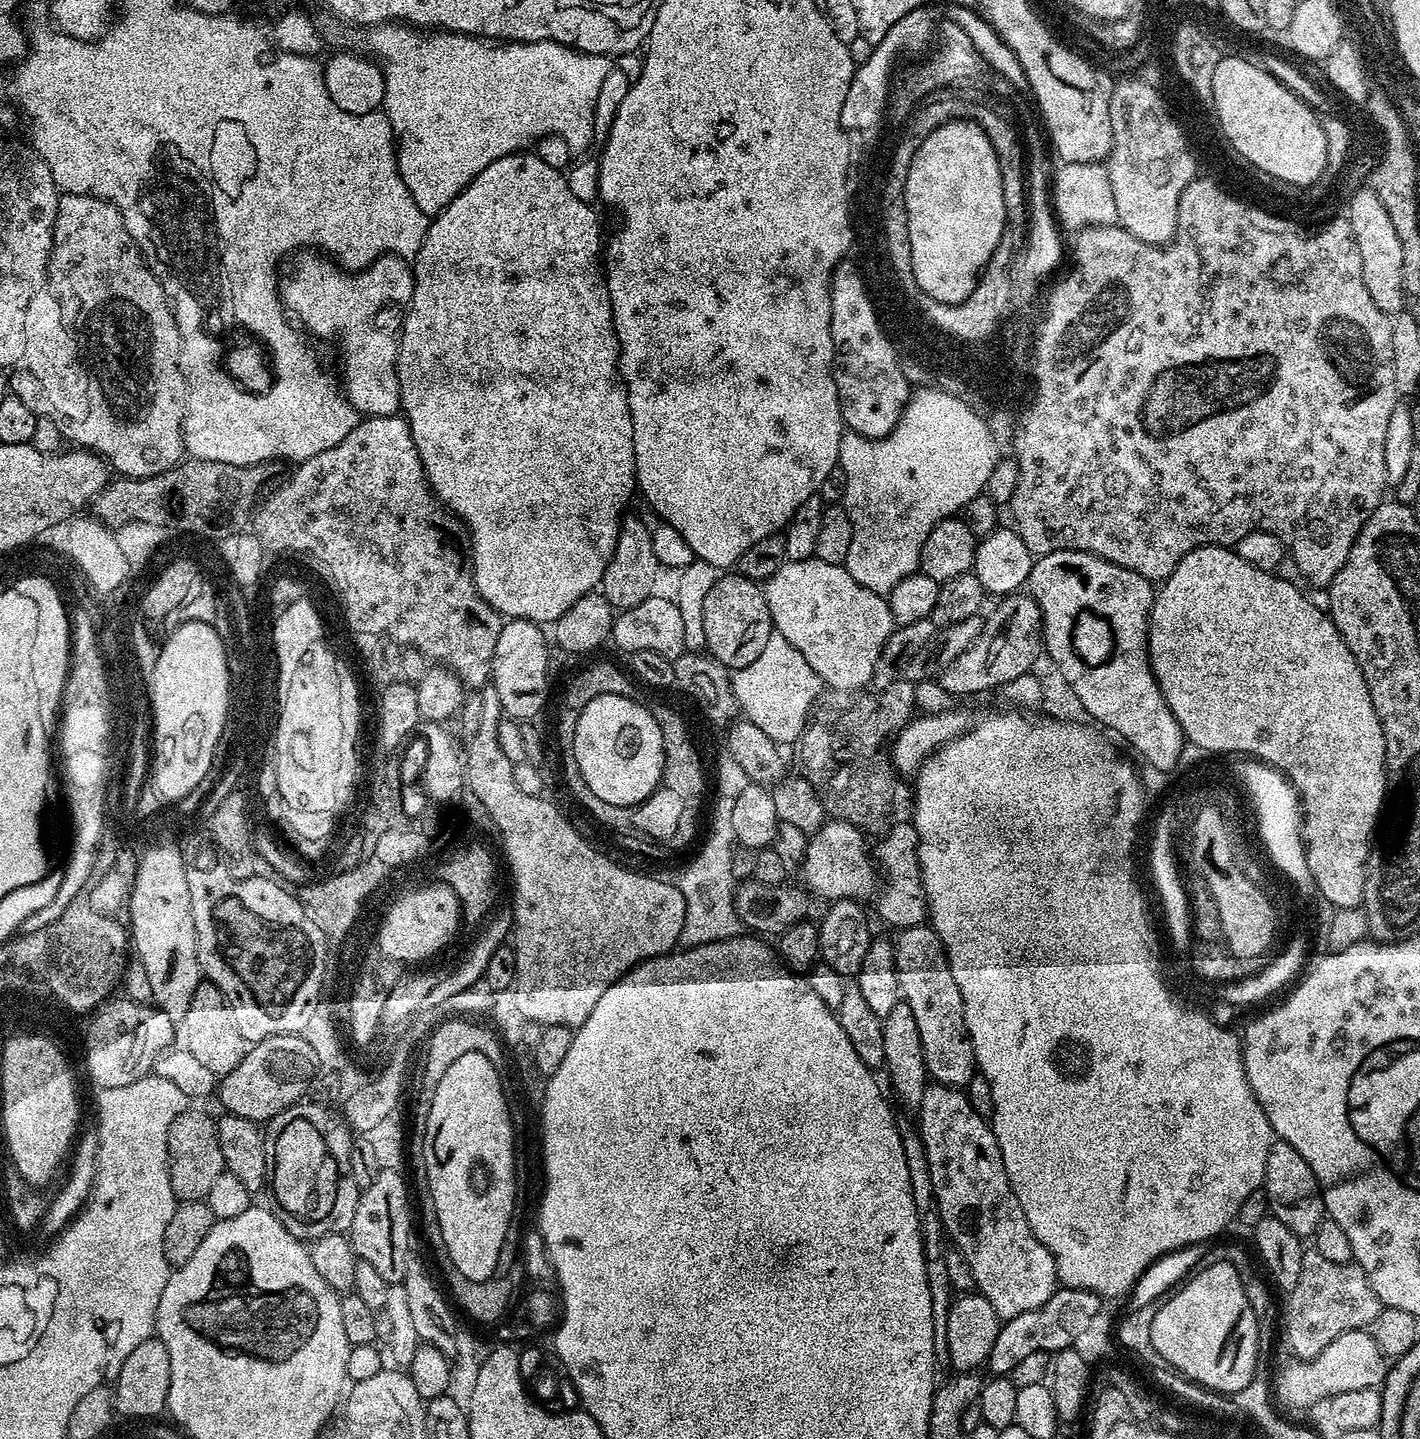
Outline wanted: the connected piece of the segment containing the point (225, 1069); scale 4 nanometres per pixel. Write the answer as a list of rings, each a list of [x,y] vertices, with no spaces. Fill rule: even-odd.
[[[204,978],[194,990],[190,998],[190,1006],[186,1010],[182,1021],[183,1047],[194,1054],[195,1060],[206,1066],[218,1078],[223,1078],[242,1062],[248,1052],[250,1044],[244,1039],[242,1030],[238,1030],[238,1021],[234,1018],[234,1010],[226,1002],[222,990],[211,980]],[[184,1027],[184,1028],[183,1028]]]

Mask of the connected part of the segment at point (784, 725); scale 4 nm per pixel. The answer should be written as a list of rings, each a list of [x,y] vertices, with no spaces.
[[[773,634],[755,662],[735,669],[731,676],[731,695],[734,700],[736,695],[746,719],[778,745],[795,745],[804,735],[804,725],[808,723],[812,706],[822,692],[818,674],[810,670],[810,662],[806,662],[806,658],[802,658],[802,654],[798,654],[798,650],[794,650],[786,638]]]

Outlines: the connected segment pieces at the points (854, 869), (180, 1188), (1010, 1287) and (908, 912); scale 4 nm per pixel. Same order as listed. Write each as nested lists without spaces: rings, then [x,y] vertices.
[[[835,818],[825,819],[823,826],[807,837],[803,860],[798,867],[798,875],[804,879],[803,887],[813,897],[821,896],[824,902],[864,898],[872,888],[874,864],[870,859],[869,849],[868,852],[864,849],[863,839],[865,837],[860,829],[850,822]]]
[[[185,1110],[174,1118],[168,1131],[168,1173],[177,1201],[205,1199],[220,1172],[225,1171],[222,1146],[218,1146],[216,1120],[204,1112]]]
[[[935,1082],[929,1083],[924,1089],[918,1115],[918,1131],[926,1150],[930,1182],[934,1182],[940,1221],[950,1237],[951,1247],[958,1249],[966,1258],[975,1291],[985,1296],[1004,1322],[1026,1311],[1037,1310],[1058,1288],[1056,1263],[1052,1255],[1037,1242],[1036,1235],[1026,1222],[1026,1214],[1022,1214],[1018,1198],[1012,1193],[991,1123],[976,1113],[961,1089]]]
[[[910,822],[893,823],[890,830],[877,840],[880,841],[876,844],[876,852],[874,848],[874,860],[885,876],[884,889],[876,900],[876,912],[895,930],[919,928],[928,920],[928,904],[924,901],[924,887],[920,884],[916,828]]]

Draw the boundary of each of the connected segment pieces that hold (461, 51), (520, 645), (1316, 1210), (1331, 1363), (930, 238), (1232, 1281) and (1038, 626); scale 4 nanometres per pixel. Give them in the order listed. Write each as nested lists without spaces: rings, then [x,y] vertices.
[[[385,22],[371,25],[364,36],[364,44],[368,47],[367,55],[380,65],[384,73],[384,103],[382,111],[388,117],[396,149],[396,165],[400,171],[402,182],[406,182],[406,190],[410,190],[410,198],[429,216],[443,210],[468,183],[471,182],[490,162],[498,162],[498,158],[519,153],[531,140],[539,136],[561,136],[564,144],[572,152],[580,152],[588,143],[593,143],[594,106],[598,102],[598,90],[602,90],[602,82],[606,74],[614,67],[613,61],[607,56],[595,56],[585,52],[577,52],[575,48],[559,44],[553,40],[539,40],[538,42],[489,42],[484,38],[462,36],[459,32],[445,32],[443,30],[417,30],[415,27],[399,22]]]
[[[508,618],[500,625],[498,646],[494,646],[490,688],[501,700],[503,715],[517,722],[535,721],[535,716],[543,710],[548,700],[548,644],[544,641],[544,632],[545,629],[534,620]]]
[[[1282,1139],[1272,1143],[1270,1154],[1266,1154],[1266,1174],[1262,1191],[1268,1198],[1269,1213],[1276,1216],[1282,1226],[1290,1226],[1290,1230],[1298,1237],[1311,1237],[1321,1220],[1325,1219],[1324,1193],[1320,1183],[1316,1181],[1314,1170],[1310,1170],[1310,1166],[1306,1166],[1306,1159]]]
[[[1368,1330],[1347,1332],[1342,1338],[1334,1338],[1322,1354],[1313,1360],[1289,1359],[1284,1369],[1274,1376],[1274,1396],[1288,1408],[1308,1410],[1319,1400],[1327,1400],[1334,1394],[1343,1394],[1346,1390],[1366,1390],[1380,1388],[1385,1383],[1390,1367],[1385,1355],[1380,1352],[1374,1338]]]
[[[951,119],[938,126],[918,146],[910,162],[903,198],[915,287],[920,287],[929,301],[962,303],[974,290],[977,277],[987,266],[988,259],[999,245],[1000,237],[1004,235],[1003,178],[990,138],[975,121],[969,119]]]
[[[1225,1260],[1217,1264],[1205,1263],[1199,1271],[1189,1275],[1156,1308],[1152,1341],[1154,1350],[1158,1350],[1160,1360],[1181,1376],[1195,1381],[1206,1389],[1211,1389],[1216,1394],[1242,1391],[1255,1374],[1256,1360],[1259,1358],[1259,1342],[1254,1312],[1250,1302],[1247,1301],[1242,1278],[1235,1266],[1227,1264]]]
[[[1023,591],[1011,593],[999,601],[1000,604],[987,617],[982,620],[982,627],[975,642],[966,649],[954,662],[943,665],[939,669],[940,688],[944,692],[949,692],[952,696],[976,696],[979,692],[992,692],[1003,689],[1014,678],[1022,678],[1029,675],[1032,663],[1039,656],[1042,656],[1042,633],[1044,631],[1044,619],[1040,616],[1040,607],[1036,605],[1036,599],[1031,594]]]

